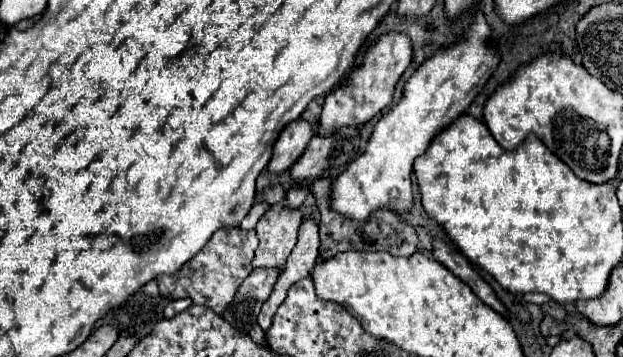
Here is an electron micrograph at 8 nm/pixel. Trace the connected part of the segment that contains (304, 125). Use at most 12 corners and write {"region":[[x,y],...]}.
{"region":[[286,125],[274,143],[268,171],[282,173],[304,153],[314,127]]}

